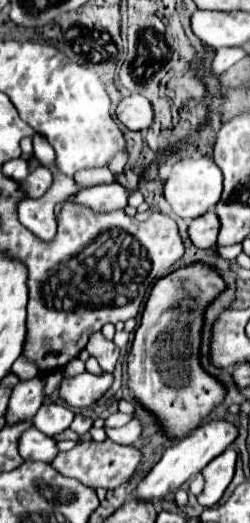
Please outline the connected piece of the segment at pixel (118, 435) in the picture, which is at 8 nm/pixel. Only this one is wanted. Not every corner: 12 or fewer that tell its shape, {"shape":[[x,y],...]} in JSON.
{"shape":[[135,417],[123,427],[107,427],[109,439],[131,445],[143,427]]}

